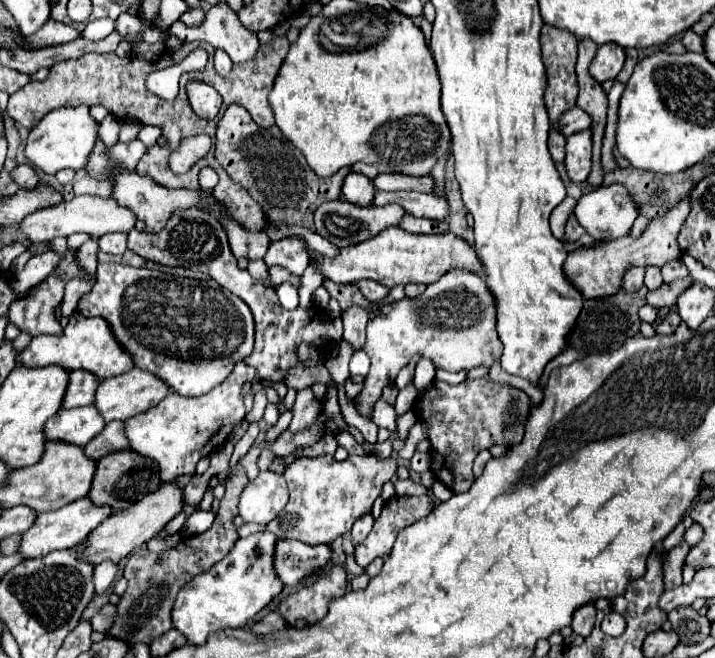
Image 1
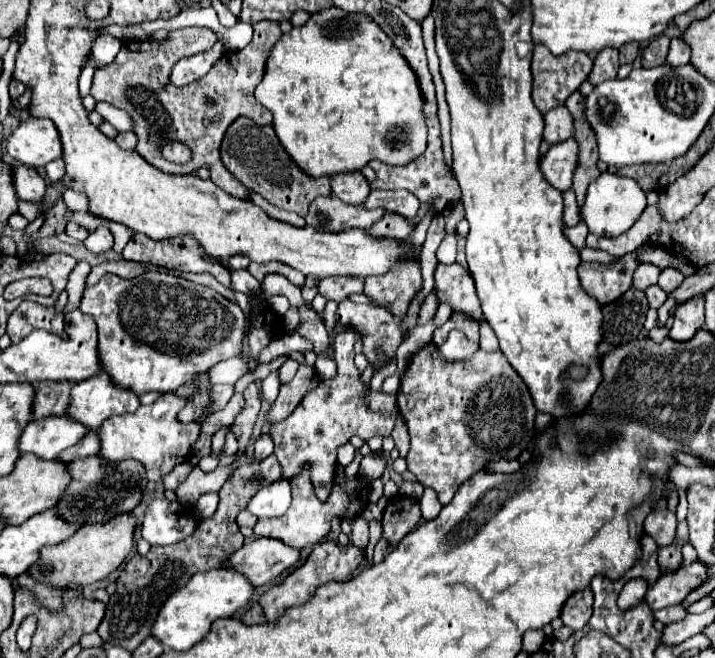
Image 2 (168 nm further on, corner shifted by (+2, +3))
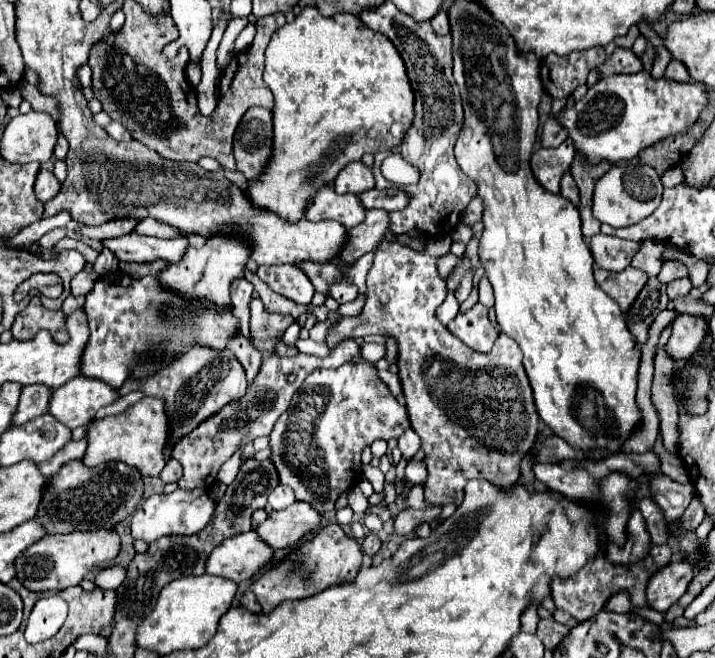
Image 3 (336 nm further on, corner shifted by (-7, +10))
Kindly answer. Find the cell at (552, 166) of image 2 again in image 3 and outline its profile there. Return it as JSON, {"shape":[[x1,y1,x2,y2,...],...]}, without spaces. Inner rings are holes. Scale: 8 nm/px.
{"shape":[[565,140,557,148,539,148,531,156,531,170,535,180,539,180,539,184,545,190,557,194,559,180,563,172,569,170,573,158,575,158,575,150,571,148,571,140]]}

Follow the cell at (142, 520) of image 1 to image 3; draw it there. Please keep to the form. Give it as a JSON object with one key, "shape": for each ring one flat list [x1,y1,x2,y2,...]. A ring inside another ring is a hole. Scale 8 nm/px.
{"shape":[[91,530,91,532,71,532,71,534,45,534,41,540,31,544,15,560,15,578,31,592,45,590,65,590,77,586,81,578,89,572,97,572,111,564,119,554,119,536,113,530]]}

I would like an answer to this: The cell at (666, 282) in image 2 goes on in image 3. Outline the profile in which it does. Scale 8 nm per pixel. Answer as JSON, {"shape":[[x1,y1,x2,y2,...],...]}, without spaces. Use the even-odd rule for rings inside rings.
{"shape":[[673,280,671,284,667,284,667,294,669,294,669,300,675,300,679,296,687,296,689,290,693,288,691,280]]}

